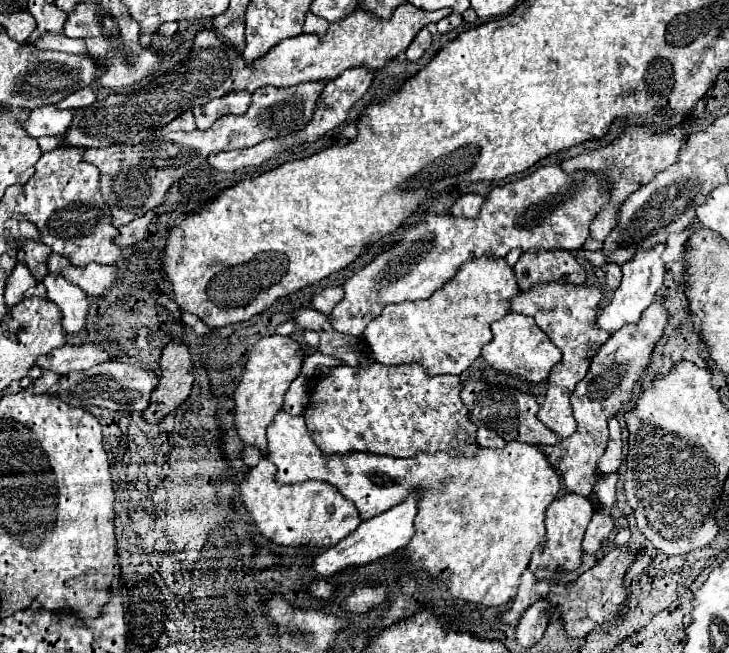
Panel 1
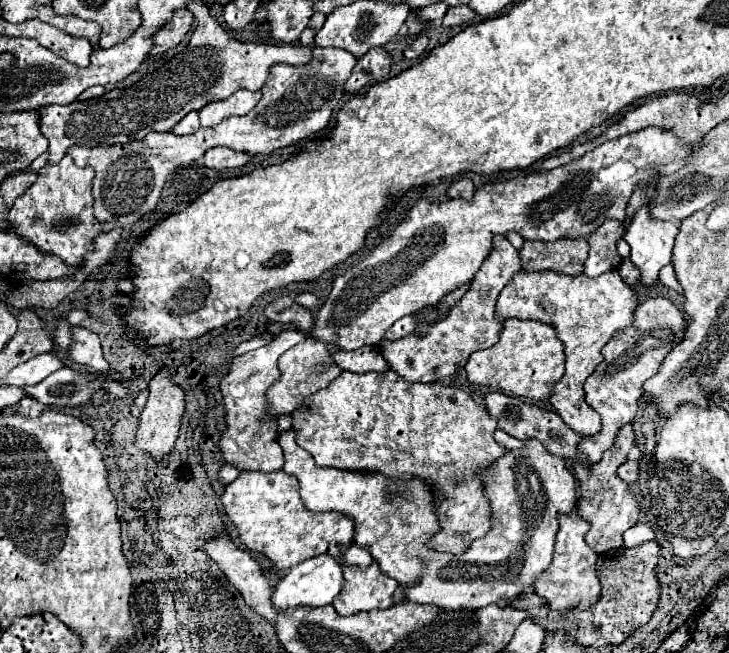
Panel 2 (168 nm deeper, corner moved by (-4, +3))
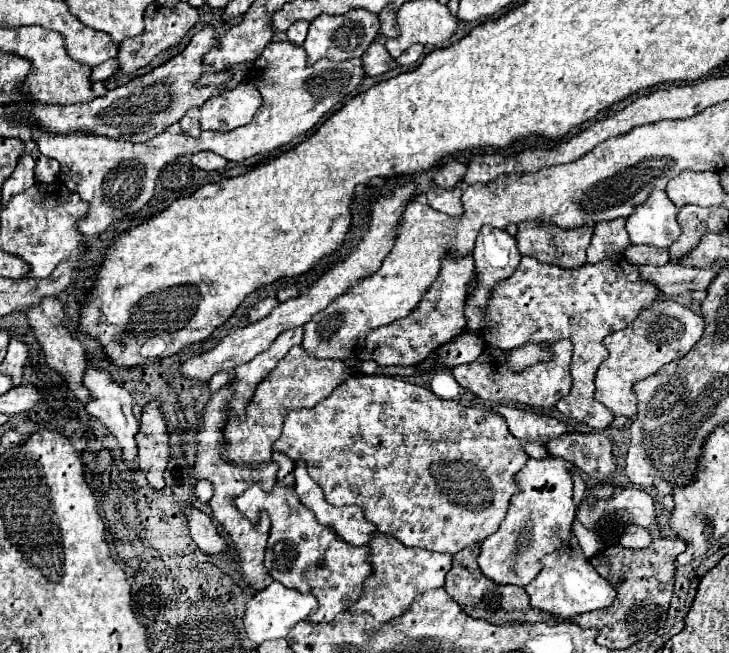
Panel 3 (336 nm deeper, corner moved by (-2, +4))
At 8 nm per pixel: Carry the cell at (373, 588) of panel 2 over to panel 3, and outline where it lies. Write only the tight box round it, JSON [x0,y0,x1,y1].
[235,482,373,624]

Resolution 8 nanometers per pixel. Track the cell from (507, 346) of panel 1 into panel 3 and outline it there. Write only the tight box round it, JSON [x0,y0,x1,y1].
[451,340,573,408]

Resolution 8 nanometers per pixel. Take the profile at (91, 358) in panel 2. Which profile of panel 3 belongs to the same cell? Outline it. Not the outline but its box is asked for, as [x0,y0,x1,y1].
[85,366,139,472]

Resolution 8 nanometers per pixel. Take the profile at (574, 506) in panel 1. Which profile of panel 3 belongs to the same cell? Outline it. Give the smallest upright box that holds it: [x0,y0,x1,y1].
[525,536,617,620]

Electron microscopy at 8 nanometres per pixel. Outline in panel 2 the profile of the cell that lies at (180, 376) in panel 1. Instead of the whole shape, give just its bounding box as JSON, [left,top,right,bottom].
[135,367,185,461]

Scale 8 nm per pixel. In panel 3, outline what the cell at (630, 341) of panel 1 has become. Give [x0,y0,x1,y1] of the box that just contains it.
[595,300,705,416]

